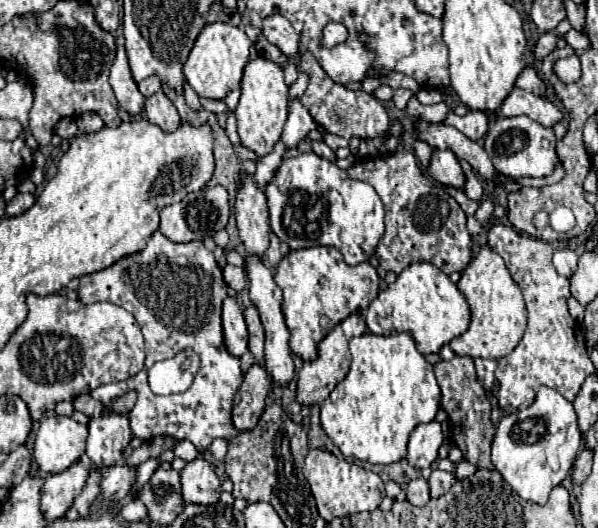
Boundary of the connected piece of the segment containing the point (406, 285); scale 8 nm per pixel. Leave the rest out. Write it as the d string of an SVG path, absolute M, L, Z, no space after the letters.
M413 263L401 271L395 283L379 291L367 309L367 329L375 335L391 335L395 331L409 333L421 355L439 353L453 337L469 329L469 307L457 285L435 265Z

